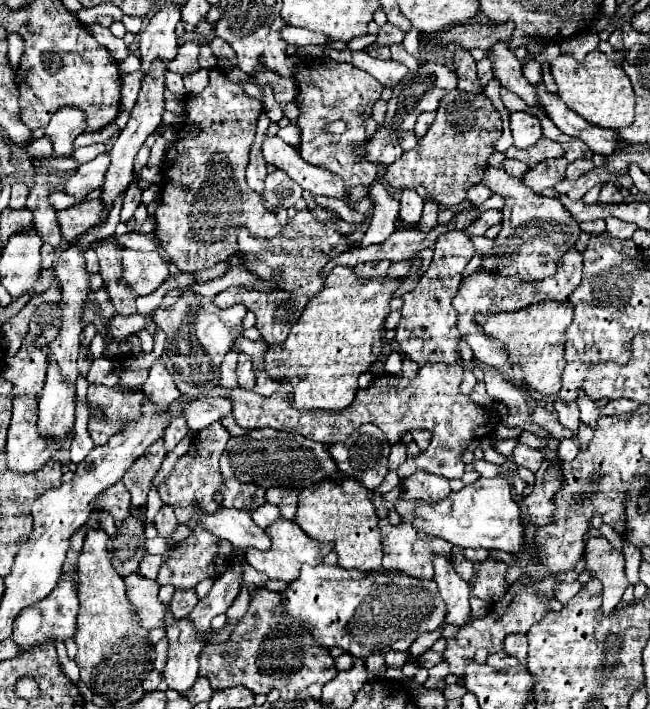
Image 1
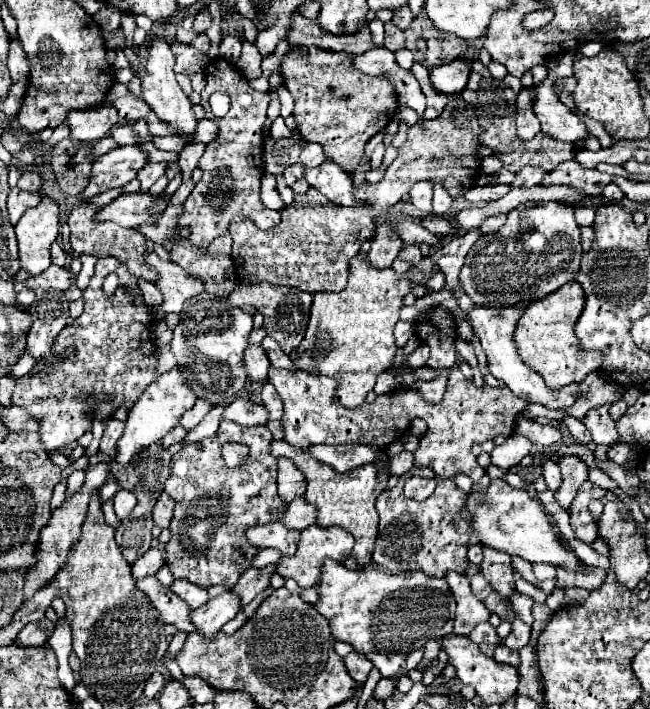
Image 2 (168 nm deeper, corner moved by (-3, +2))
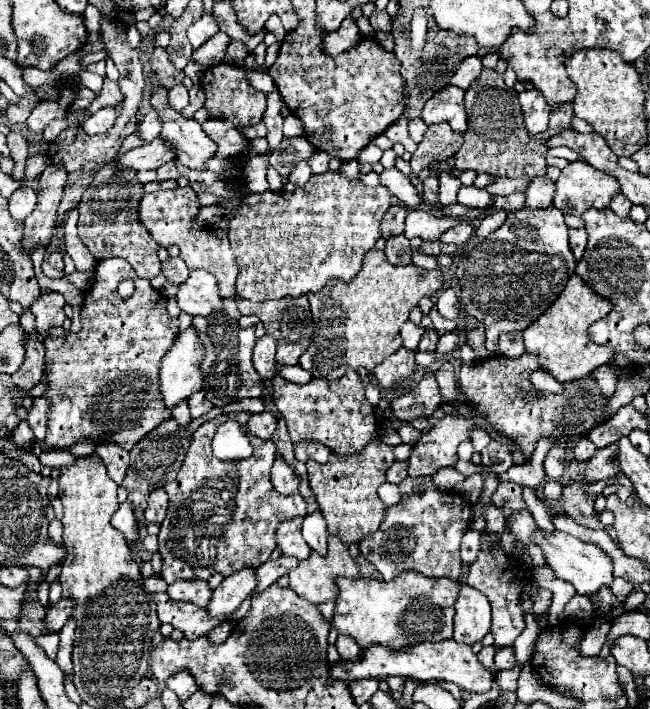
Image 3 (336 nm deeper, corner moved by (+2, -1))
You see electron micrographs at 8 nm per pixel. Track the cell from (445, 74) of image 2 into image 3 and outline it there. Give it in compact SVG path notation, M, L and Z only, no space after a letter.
M467 56L467 58L459 64L457 72L451 76L451 84L467 90L469 84L479 76L481 68L483 68L483 64L481 64L481 58L479 58L479 56Z

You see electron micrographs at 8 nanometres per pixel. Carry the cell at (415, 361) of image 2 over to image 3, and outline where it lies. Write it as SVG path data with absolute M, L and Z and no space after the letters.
M429 326L429 328L425 328L425 334L423 334L417 350L419 350L419 352L433 352L435 346L437 346L437 340L439 340L437 332L433 330L433 326Z

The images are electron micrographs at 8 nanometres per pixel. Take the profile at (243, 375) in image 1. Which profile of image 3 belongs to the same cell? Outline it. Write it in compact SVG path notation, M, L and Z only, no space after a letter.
M263 336L255 344L253 366L261 378L271 378L277 374L277 370L275 370L275 346L277 346L277 342L271 336Z

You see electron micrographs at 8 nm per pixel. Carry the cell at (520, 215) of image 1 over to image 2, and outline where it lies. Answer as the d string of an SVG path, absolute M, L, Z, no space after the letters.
M568 203L520 205L508 213L506 223L490 235L480 235L470 247L462 267L462 287L478 307L506 309L526 299L538 301L576 279L580 269L580 227Z

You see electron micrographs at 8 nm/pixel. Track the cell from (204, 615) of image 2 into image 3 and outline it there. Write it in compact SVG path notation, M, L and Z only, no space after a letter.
M243 568L235 576L225 578L213 590L213 596L207 604L207 614L213 618L219 618L219 616L229 618L241 606L241 602L253 592L255 584L257 584L257 580L255 580L255 574L251 568Z

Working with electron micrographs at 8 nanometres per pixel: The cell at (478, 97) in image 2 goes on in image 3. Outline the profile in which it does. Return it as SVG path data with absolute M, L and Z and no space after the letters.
M483 68L481 76L473 80L469 90L465 92L465 110L469 116L469 126L465 132L463 146L455 154L455 168L459 170L477 170L491 176L509 176L509 178L523 178L523 176L545 176L545 140L551 132L559 128L571 126L573 105L571 102L563 104L551 111L551 124L545 134L531 136L523 128L523 114L517 100L517 92L509 90L503 82L503 74L497 70Z

